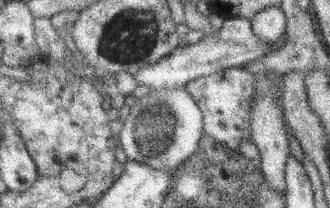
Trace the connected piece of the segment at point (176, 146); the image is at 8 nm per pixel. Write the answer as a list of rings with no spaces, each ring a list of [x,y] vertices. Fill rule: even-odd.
[[[184,87],[162,92],[154,89],[149,96],[138,96],[132,108],[124,105],[115,114],[116,118],[126,120],[120,141],[129,160],[148,164],[156,170],[168,170],[181,165],[200,149],[204,114]]]

